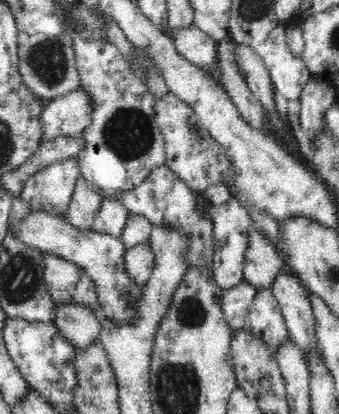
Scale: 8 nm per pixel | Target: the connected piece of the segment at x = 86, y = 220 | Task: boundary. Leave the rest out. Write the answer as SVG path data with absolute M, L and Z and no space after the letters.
M81 176L76 182L66 220L79 230L93 230L93 222L103 200L104 196L92 190L90 183Z

